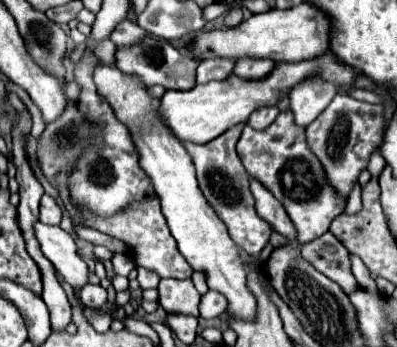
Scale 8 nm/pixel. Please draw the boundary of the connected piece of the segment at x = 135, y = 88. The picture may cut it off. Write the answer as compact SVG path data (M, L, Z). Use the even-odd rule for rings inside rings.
M104 63L98 65L94 73L94 83L98 87L98 93L106 97L106 101L114 109L116 117L130 129L134 145L140 153L140 165L152 179L152 185L162 203L162 213L184 259L194 271L206 273L210 289L226 295L230 303L228 313L252 319L256 313L256 299L246 287L246 267L242 263L240 249L230 239L224 221L220 221L220 217L216 217L216 211L208 205L208 201L204 201L204 195L200 193L196 181L196 169L192 165L192 159L188 157L186 147L176 141L176 137L172 137L172 133L160 121L160 115L156 111L158 101L148 95L146 87L138 81L138 77L126 75L120 69L110 69Z

